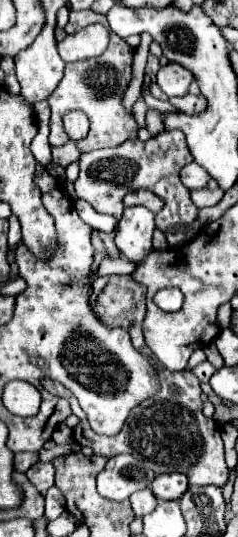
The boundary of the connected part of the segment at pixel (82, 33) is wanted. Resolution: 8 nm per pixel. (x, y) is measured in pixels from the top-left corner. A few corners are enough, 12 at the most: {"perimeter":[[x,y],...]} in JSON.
{"perimeter":[[91,24],[57,44],[65,62],[101,56],[109,30]]}

